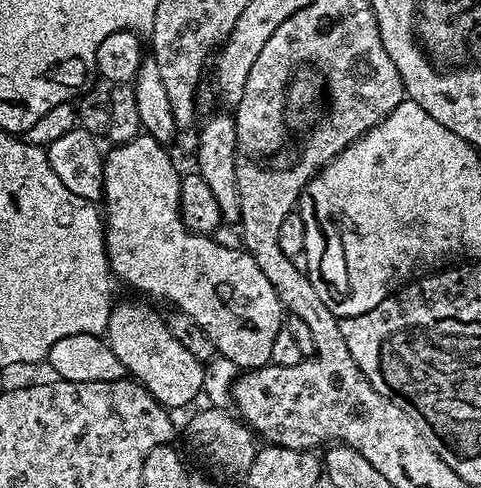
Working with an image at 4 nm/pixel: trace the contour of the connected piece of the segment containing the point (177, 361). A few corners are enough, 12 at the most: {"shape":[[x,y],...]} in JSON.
{"shape":[[143,300],[110,309],[105,339],[163,407],[202,395],[204,363]]}

